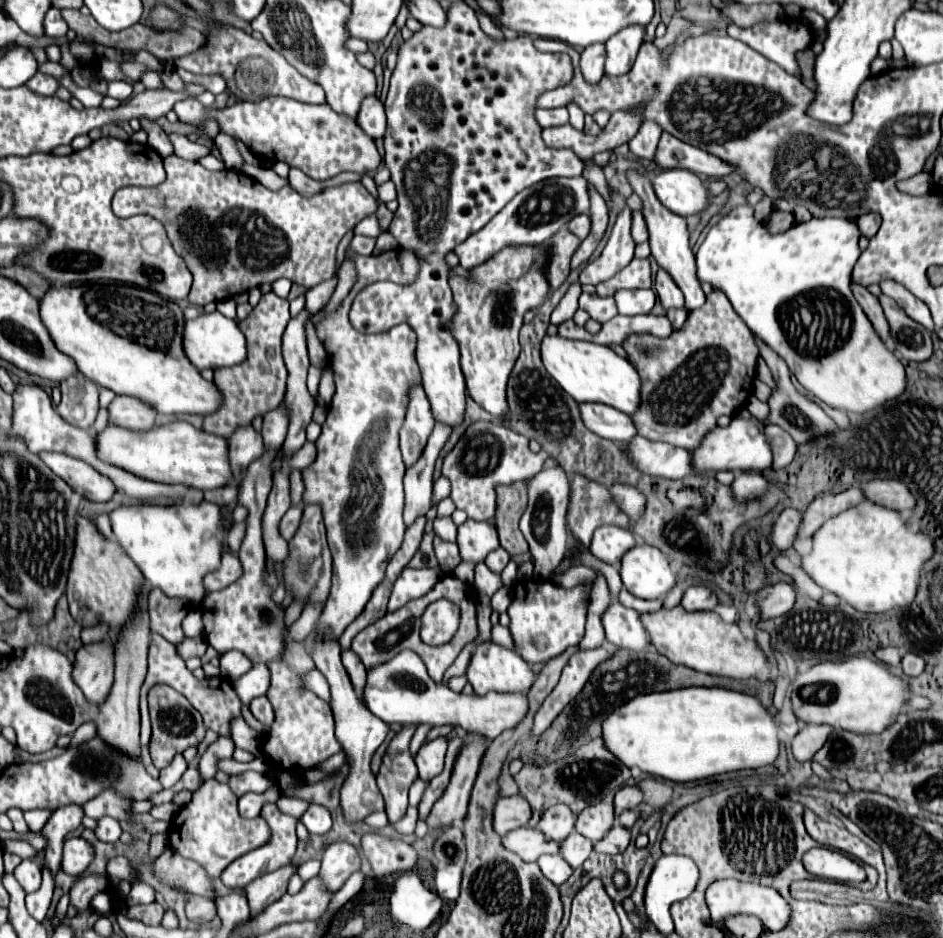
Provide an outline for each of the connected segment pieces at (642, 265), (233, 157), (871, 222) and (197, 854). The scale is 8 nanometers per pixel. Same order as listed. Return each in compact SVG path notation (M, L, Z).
M634 258L624 270L596 286L598 296L614 296L616 290L650 288L650 262Z
M218 134L218 136L214 138L214 144L216 144L216 150L220 152L222 162L226 164L226 168L230 168L230 170L242 170L244 158L242 158L242 154L238 152L238 146L236 146L234 138L230 138L230 136L226 136L226 134Z
M872 212L858 218L858 226L860 226L860 230L862 230L862 234L864 234L866 238L872 238L872 236L878 232L880 224L882 224L880 216L878 216L878 214L872 214Z
M206 780L200 790L194 792L192 800L182 806L182 810L174 816L168 828L170 846L180 852L184 858L190 858L204 866L204 870L218 878L222 870L240 858L242 854L264 846L270 840L270 826L268 822L258 816L252 820L246 820L238 814L238 798L228 788L228 784L222 784L218 780Z

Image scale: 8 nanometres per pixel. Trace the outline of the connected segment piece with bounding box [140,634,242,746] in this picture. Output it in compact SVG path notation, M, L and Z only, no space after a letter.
M152 634L150 642L150 654L148 654L148 676L144 680L142 692L140 692L140 716L142 716L142 732L140 732L140 744L146 746L150 742L150 716L148 716L148 706L146 706L146 694L154 684L168 684L174 690L178 690L182 696L188 698L188 702L202 714L204 726L214 730L216 734L230 734L230 720L240 716L240 700L228 680L222 678L204 678L198 680L192 676L192 672L186 668L184 660L178 656L176 646L164 640L160 634Z

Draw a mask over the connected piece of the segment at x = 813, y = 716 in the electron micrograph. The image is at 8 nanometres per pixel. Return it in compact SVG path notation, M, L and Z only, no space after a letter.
M854 656L846 662L820 662L808 672L792 678L792 712L798 720L808 724L840 726L850 732L882 732L892 724L898 712L902 712L910 694L908 684L894 674L882 662Z

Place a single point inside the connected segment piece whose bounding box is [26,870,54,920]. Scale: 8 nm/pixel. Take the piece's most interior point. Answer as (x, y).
(37, 903)

